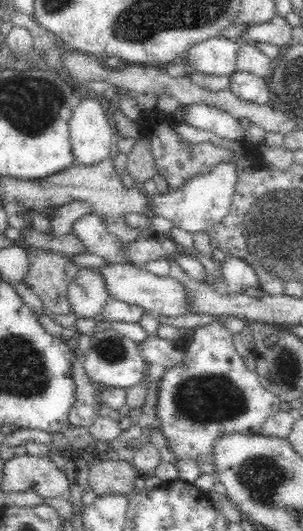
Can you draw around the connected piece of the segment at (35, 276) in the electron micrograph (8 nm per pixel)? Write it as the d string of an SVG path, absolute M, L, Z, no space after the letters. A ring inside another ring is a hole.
M33 246L27 248L27 258L29 258L29 275L25 277L27 278L27 285L41 299L45 314L64 328L75 326L77 316L73 312L73 306L71 306L69 298L67 298L68 285L73 281L79 269L79 265L75 263L73 256L63 253L61 250Z

